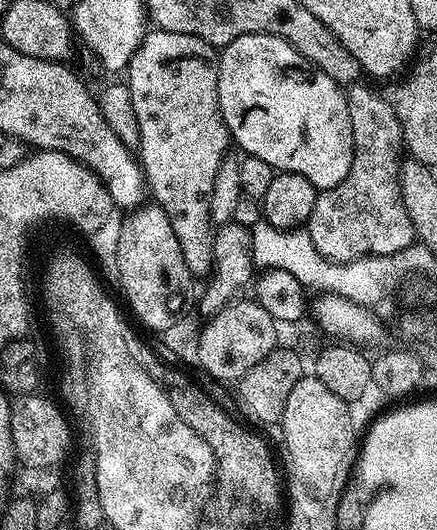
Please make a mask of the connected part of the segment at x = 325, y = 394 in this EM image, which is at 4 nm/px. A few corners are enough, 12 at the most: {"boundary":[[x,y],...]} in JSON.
{"boundary":[[315,374],[278,424],[297,484],[332,503],[356,464],[352,410]]}

